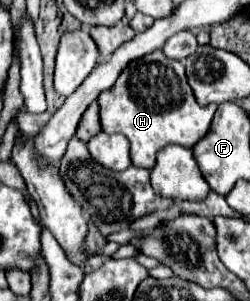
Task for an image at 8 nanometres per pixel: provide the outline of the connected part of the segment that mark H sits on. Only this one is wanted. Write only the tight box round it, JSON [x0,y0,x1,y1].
[97,51,217,169]

